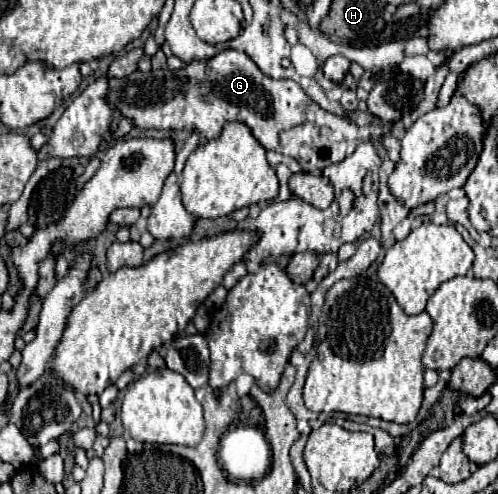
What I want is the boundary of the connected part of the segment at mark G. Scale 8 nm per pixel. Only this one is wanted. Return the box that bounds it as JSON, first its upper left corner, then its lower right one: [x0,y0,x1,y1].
[107,50,391,172]

